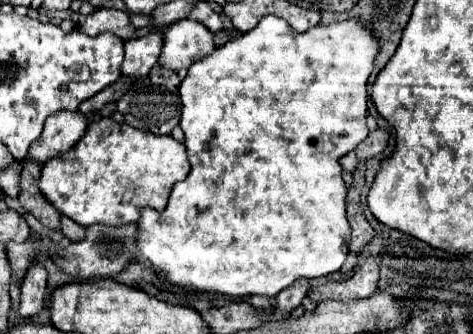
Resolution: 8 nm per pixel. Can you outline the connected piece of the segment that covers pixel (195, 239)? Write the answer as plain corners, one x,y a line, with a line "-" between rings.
264,16
254,30
226,42
224,46
216,48
210,56
204,56
202,60
194,62
180,84
180,100
182,100
180,128
186,136
184,146
192,170
186,176
186,180
174,184
166,210
162,212
156,212
152,208
142,210
142,216
138,220
136,262
156,272
162,272
172,286
184,290
190,288
208,294
224,294
232,298
242,298
252,294
270,298
300,278
320,278
338,272
348,256
348,244
350,244
350,224
346,220
346,184
342,180
342,168
338,160
348,152
352,152
368,136
368,128
366,128
368,98
366,98
364,84
368,84
368,76
374,68
372,64
376,52
378,52
378,44
374,36
370,36
370,28
362,28
358,20
344,20
328,26
320,24
304,34
296,34
294,28
286,24
286,20
278,16

